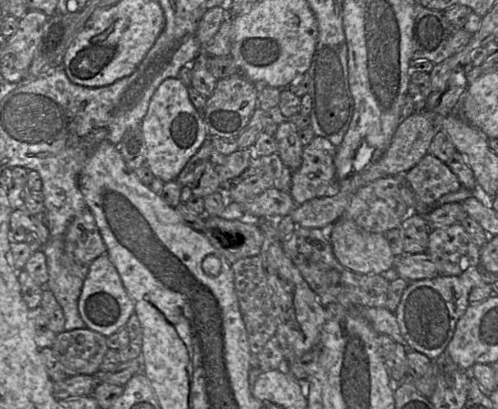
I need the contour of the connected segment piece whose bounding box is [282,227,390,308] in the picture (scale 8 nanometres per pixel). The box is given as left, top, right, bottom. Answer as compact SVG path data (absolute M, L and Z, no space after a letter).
M297 227L289 238L282 241L282 250L298 269L309 287L314 291L321 305L326 306L331 302L340 302L344 306L386 307L388 287L390 283L381 275L359 274L343 267L333 254L326 230Z

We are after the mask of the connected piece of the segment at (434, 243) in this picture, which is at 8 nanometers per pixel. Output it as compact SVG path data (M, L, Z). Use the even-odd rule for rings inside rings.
M461 223L432 230L429 235L427 253L439 275L460 275L470 267L477 267L480 250Z

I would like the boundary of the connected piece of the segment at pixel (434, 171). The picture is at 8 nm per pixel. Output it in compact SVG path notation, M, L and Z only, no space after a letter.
M430 153L405 173L405 177L415 194L415 212L421 216L428 216L439 198L462 186L449 166Z

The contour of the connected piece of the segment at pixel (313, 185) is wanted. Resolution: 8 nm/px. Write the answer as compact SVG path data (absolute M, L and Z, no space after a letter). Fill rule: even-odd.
M315 136L303 148L302 164L292 171L289 191L297 206L314 198L333 196L339 192L334 165L336 152L337 147L320 136Z

